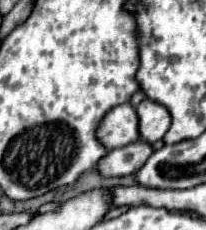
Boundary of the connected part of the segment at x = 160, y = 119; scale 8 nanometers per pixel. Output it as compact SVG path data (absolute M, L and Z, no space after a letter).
M143 99L135 111L139 117L139 137L143 141L155 143L167 133L169 123L171 123L171 115L163 105Z

